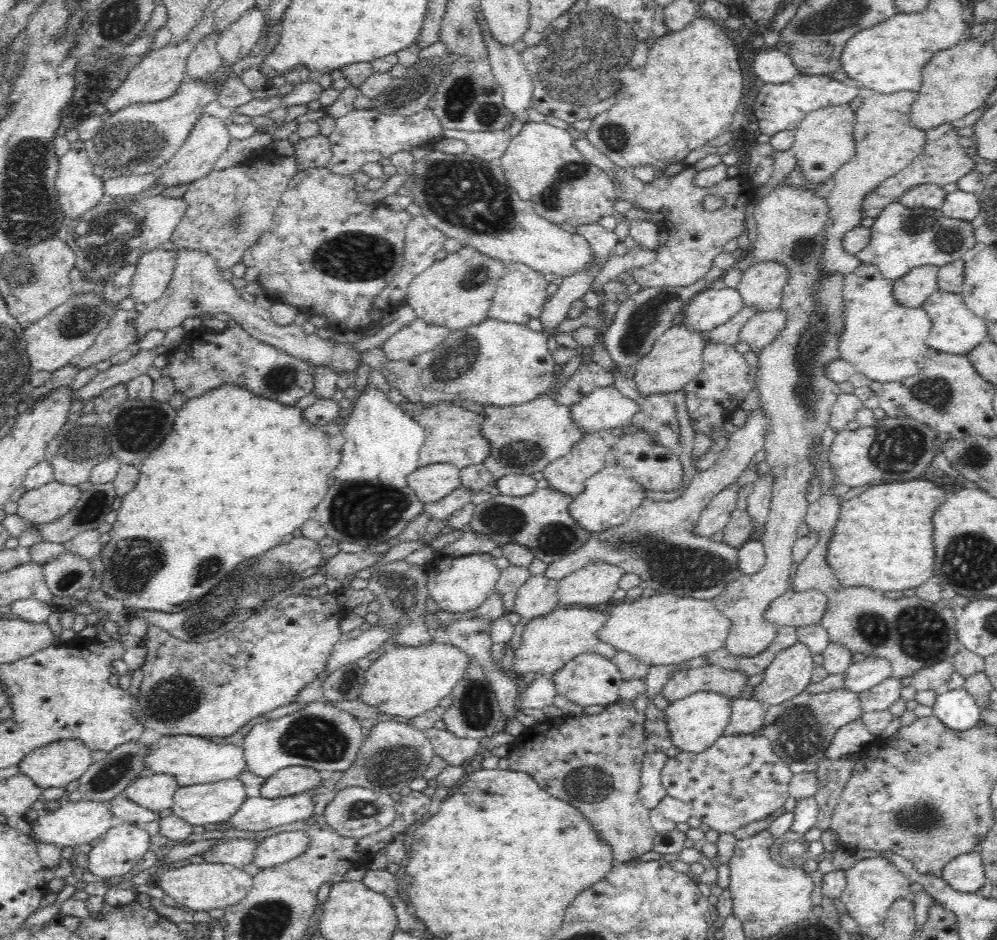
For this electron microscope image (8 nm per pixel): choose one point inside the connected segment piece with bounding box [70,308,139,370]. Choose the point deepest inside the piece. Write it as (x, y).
(121, 333)

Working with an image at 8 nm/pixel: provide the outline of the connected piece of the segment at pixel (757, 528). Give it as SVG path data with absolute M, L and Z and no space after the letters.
M770 471L766 476L759 477L757 481L752 483L752 491L747 497L746 512L750 518L754 519L754 532L751 534L751 538L754 540L761 540L765 522L768 522L769 519L774 478Z

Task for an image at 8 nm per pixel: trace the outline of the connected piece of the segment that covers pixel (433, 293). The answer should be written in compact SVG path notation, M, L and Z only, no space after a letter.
M463 246L457 252L448 253L444 260L437 261L412 281L406 303L415 310L416 318L425 320L427 324L460 331L487 319L498 281L506 274L506 263Z

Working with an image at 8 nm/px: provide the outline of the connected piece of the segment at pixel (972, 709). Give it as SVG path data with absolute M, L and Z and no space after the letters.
M964 688L939 691L932 708L933 715L955 733L966 732L981 722L981 709Z

